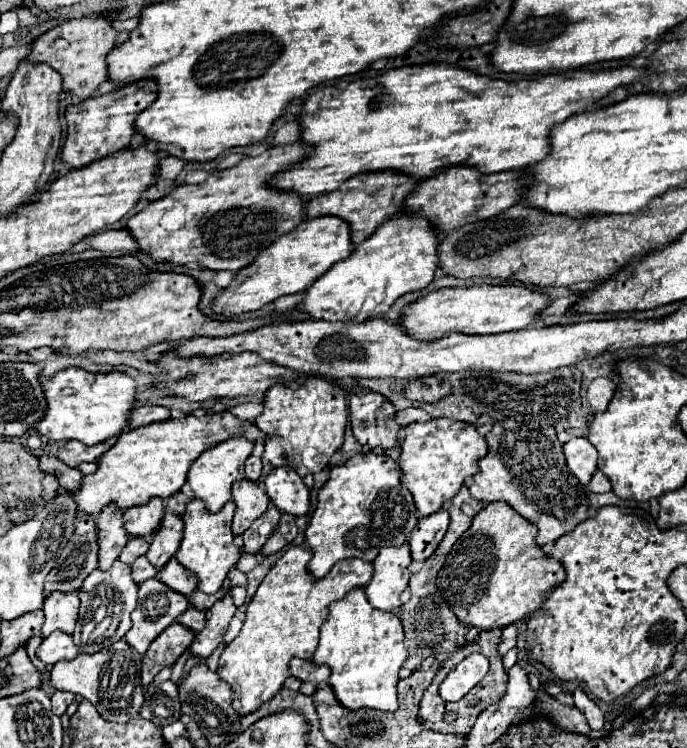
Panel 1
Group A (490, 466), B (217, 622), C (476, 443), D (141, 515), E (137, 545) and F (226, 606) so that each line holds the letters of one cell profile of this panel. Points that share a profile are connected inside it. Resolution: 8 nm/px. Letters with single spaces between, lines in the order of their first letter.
A
B F
C
D
E

